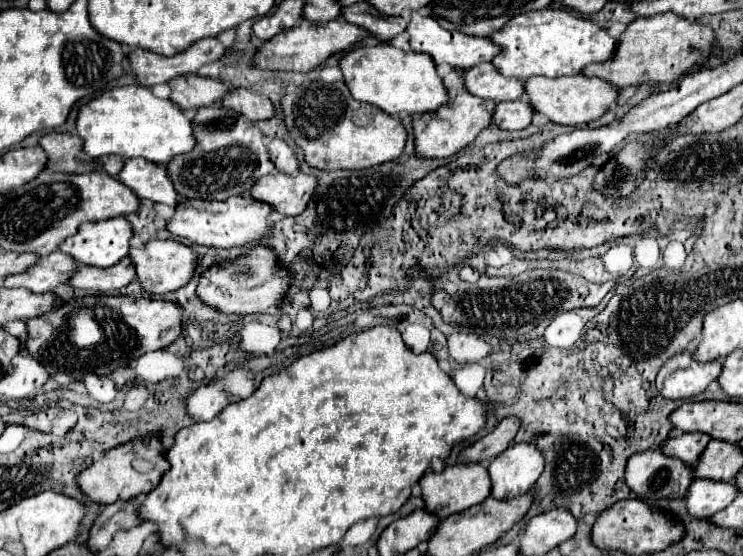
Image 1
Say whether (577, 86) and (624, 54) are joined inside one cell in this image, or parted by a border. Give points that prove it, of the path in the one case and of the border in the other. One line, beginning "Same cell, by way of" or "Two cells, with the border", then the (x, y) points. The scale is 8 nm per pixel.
Two cells, with the border (582, 74), (588, 78), (594, 77), (603, 81), (607, 81), (607, 83), (610, 83), (611, 85), (613, 85), (613, 87), (616, 87), (618, 90)

